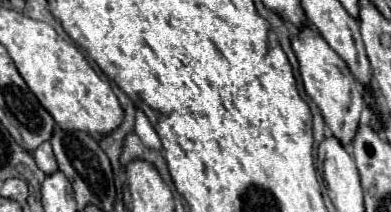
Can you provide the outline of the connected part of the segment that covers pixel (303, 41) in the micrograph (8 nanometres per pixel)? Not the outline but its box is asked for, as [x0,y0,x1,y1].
[291,24,365,144]

